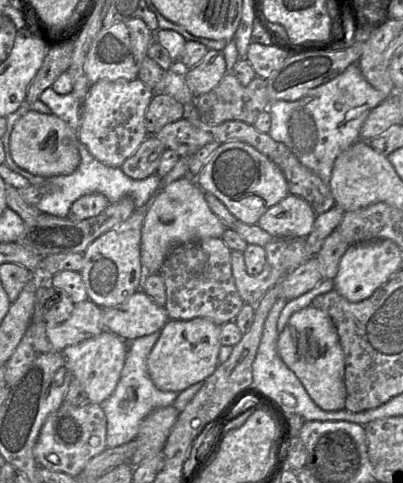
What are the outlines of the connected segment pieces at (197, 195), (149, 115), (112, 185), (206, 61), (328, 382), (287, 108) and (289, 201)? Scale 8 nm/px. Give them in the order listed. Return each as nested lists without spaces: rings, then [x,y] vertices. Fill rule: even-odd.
[[[189,177],[167,185],[148,209],[142,226],[140,259],[145,275],[158,273],[169,250],[178,244],[204,238],[221,238],[226,227],[211,211],[205,192]]]
[[[155,94],[145,113],[145,126],[148,134],[154,135],[165,125],[184,118],[185,106],[173,97]]]
[[[40,99],[33,103],[24,101],[22,105],[13,113],[7,116],[7,126],[4,136],[2,137],[4,152],[5,152],[5,165],[12,171],[20,174],[27,179],[31,185],[37,185],[42,192],[42,198],[35,206],[41,213],[51,214],[60,218],[67,217],[72,204],[81,196],[89,193],[102,193],[107,197],[110,203],[117,202],[125,196],[129,196],[133,199],[135,209],[144,206],[148,200],[156,193],[159,184],[161,183],[161,177],[157,174],[153,174],[145,179],[132,179],[128,177],[121,168],[113,168],[106,166],[95,159],[78,139],[78,149],[80,154],[80,164],[78,168],[69,175],[60,175],[50,178],[33,175],[26,170],[20,168],[12,159],[10,154],[10,135],[15,123],[30,111],[36,111],[42,114],[50,115],[52,111],[46,106]]]
[[[209,50],[202,61],[185,71],[186,83],[196,97],[215,88],[228,73],[222,51]]]
[[[310,305],[293,313],[279,333],[277,351],[317,406],[328,412],[345,408],[344,354],[336,327],[325,312]]]
[[[357,63],[350,65],[337,77],[309,90],[296,101],[271,102],[269,136],[287,146],[299,162],[330,183],[337,157],[360,139],[360,131],[370,111],[387,98],[363,77]]]
[[[288,194],[263,214],[257,225],[274,238],[306,238],[312,231],[316,216],[306,200]]]

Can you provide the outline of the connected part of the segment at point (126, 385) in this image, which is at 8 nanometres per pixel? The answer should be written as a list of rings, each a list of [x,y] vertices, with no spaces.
[[[160,331],[128,342],[128,350],[119,381],[113,393],[101,404],[107,421],[106,446],[115,448],[133,440],[142,420],[153,410],[173,405],[178,393],[158,389],[152,382],[147,369],[148,356],[160,337]]]

